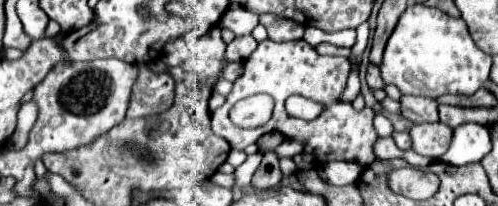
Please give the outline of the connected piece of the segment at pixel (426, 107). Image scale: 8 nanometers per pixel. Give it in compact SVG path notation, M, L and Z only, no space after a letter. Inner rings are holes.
M400 97L400 115L412 123L436 123L438 121L438 103L428 97Z

